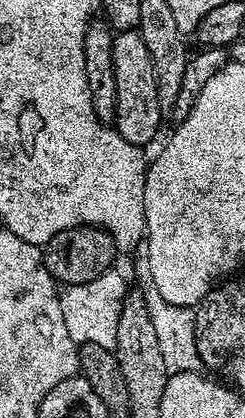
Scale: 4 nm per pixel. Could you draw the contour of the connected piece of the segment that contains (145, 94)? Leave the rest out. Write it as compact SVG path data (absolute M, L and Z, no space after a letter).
M137 30L119 32L113 38L112 44L114 45L114 81L118 81L114 129L122 137L126 137L126 141L132 143L136 139L141 139L145 145L151 144L156 130L160 127L162 110L158 103L150 52Z

